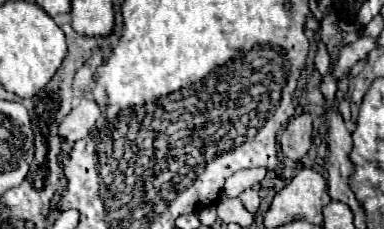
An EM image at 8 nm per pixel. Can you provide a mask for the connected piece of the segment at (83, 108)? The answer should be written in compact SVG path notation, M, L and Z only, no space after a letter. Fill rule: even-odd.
M83 99L73 111L59 121L59 137L63 137L67 143L75 143L83 137L87 137L89 129L95 125L97 117L101 115L97 103L93 99Z

